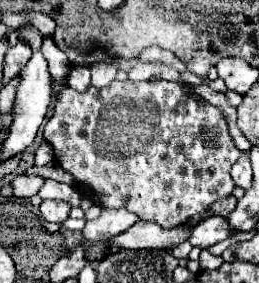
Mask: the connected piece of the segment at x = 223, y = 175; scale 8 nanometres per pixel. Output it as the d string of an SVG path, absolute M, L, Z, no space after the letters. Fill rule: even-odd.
M113 81L103 89L89 87L85 93L63 87L55 113L43 133L55 151L57 165L71 173L75 181L89 185L99 195L103 207L125 207L139 219L153 221L165 229L183 225L187 219L205 213L211 203L231 195L235 187L229 173L239 157L239 149L229 135L225 115L211 103L189 95L181 83Z

